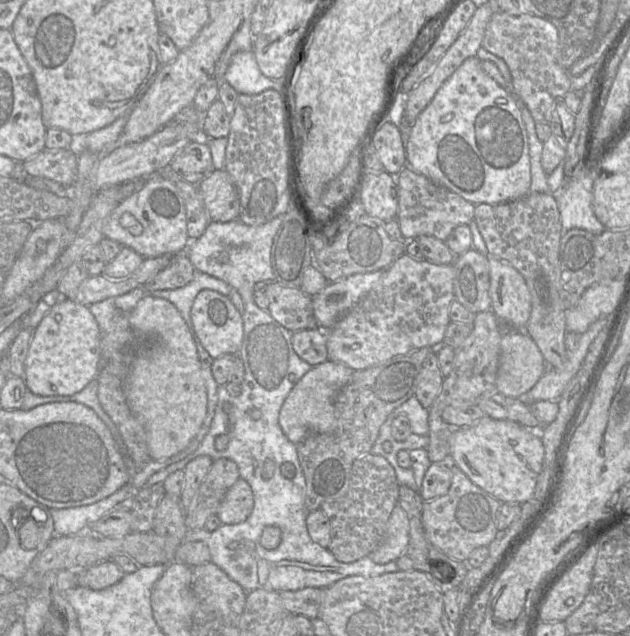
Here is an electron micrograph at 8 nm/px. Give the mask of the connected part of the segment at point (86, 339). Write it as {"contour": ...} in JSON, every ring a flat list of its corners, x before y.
{"contour":[[68,298,53,300,50,310,33,330,25,360,25,385,38,396,71,396,98,377,100,330,89,307]]}

